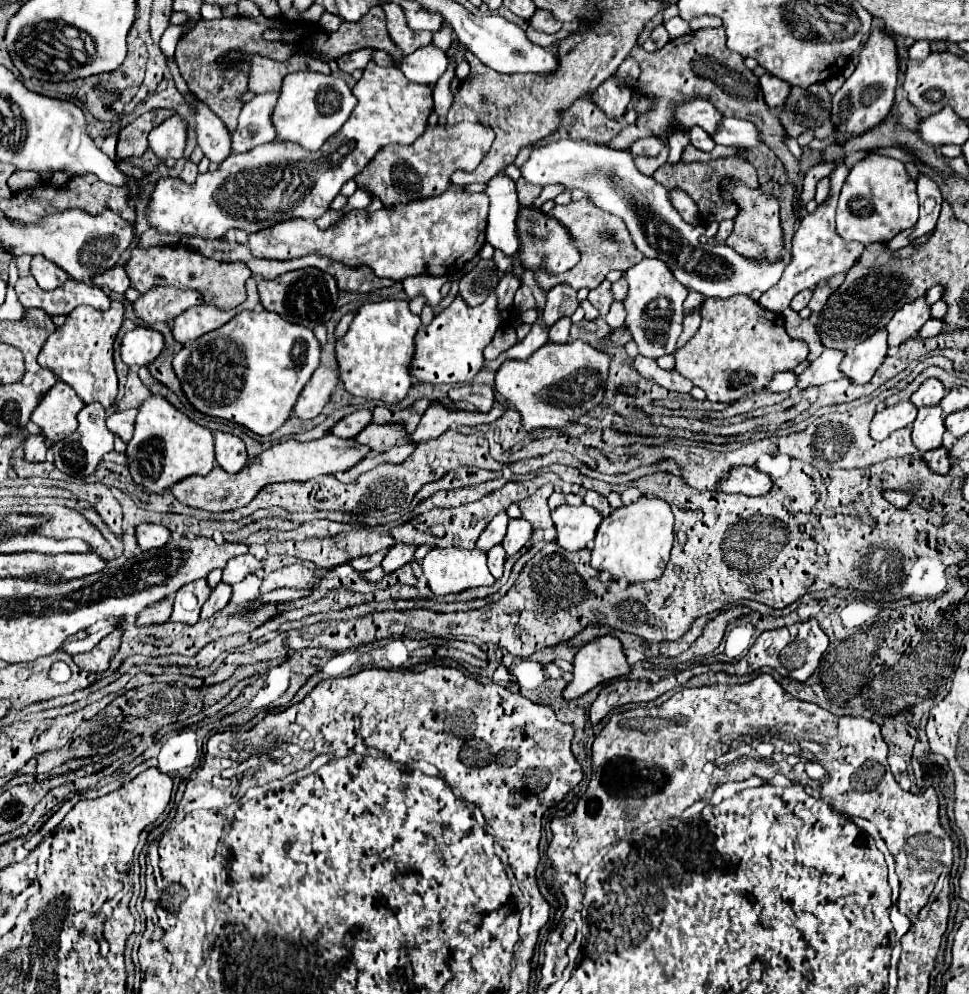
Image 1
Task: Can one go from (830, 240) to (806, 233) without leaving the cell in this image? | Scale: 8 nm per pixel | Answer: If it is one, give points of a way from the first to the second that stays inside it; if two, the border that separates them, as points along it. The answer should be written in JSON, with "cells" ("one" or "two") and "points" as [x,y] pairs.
{"cells":"one","points":[[826,236]]}

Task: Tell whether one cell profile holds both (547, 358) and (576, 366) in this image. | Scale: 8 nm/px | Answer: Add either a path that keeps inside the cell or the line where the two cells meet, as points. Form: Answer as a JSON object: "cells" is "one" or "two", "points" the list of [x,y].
{"cells":"one","points":[[561,368]]}

